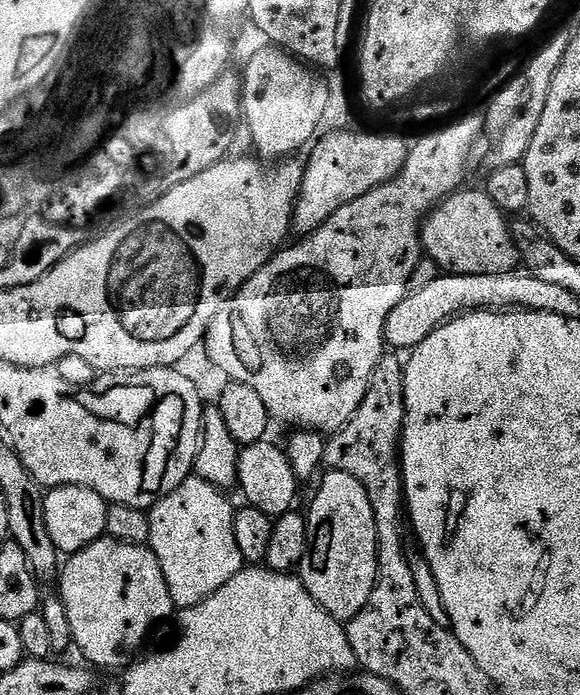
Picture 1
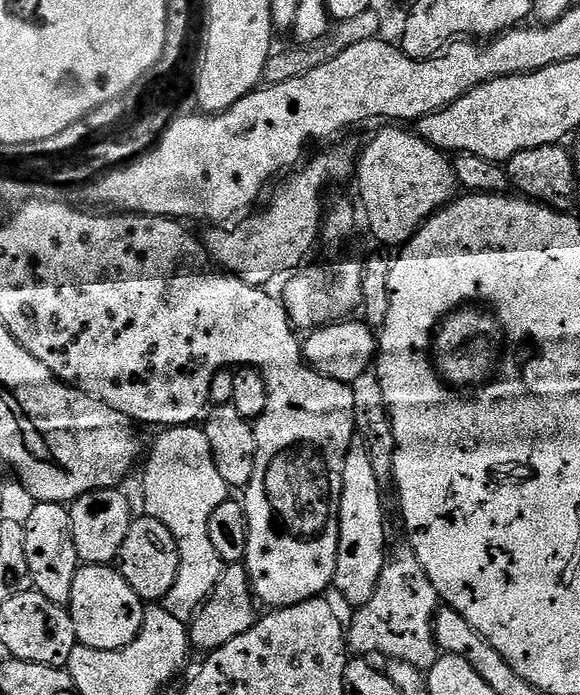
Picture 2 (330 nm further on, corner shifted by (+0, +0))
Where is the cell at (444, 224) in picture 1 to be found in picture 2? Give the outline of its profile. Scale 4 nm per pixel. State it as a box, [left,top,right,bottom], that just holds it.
[354,126,458,246]

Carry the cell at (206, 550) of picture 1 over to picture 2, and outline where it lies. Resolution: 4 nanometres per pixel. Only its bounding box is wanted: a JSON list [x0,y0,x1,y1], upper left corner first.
[143,424,230,622]

